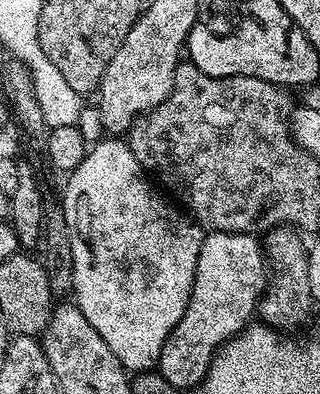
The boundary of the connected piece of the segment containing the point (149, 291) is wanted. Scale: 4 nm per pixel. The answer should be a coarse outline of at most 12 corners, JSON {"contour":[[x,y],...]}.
{"contour":[[106,136],[63,197],[75,305],[129,372],[187,308],[202,227]]}

